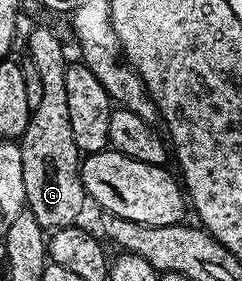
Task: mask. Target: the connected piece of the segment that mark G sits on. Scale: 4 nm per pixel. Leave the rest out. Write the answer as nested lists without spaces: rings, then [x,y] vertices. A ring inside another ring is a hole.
[[[35,28],[27,36],[26,59],[36,68],[42,85],[42,101],[37,108],[31,110],[29,126],[25,126],[25,134],[18,141],[21,150],[21,174],[25,178],[26,211],[37,218],[37,222],[45,230],[69,228],[80,223],[79,215],[83,212],[83,174],[81,171],[81,153],[77,142],[73,142],[73,125],[69,123],[69,97],[65,94],[65,74],[69,57],[63,53],[63,44],[59,36],[51,28]]]

